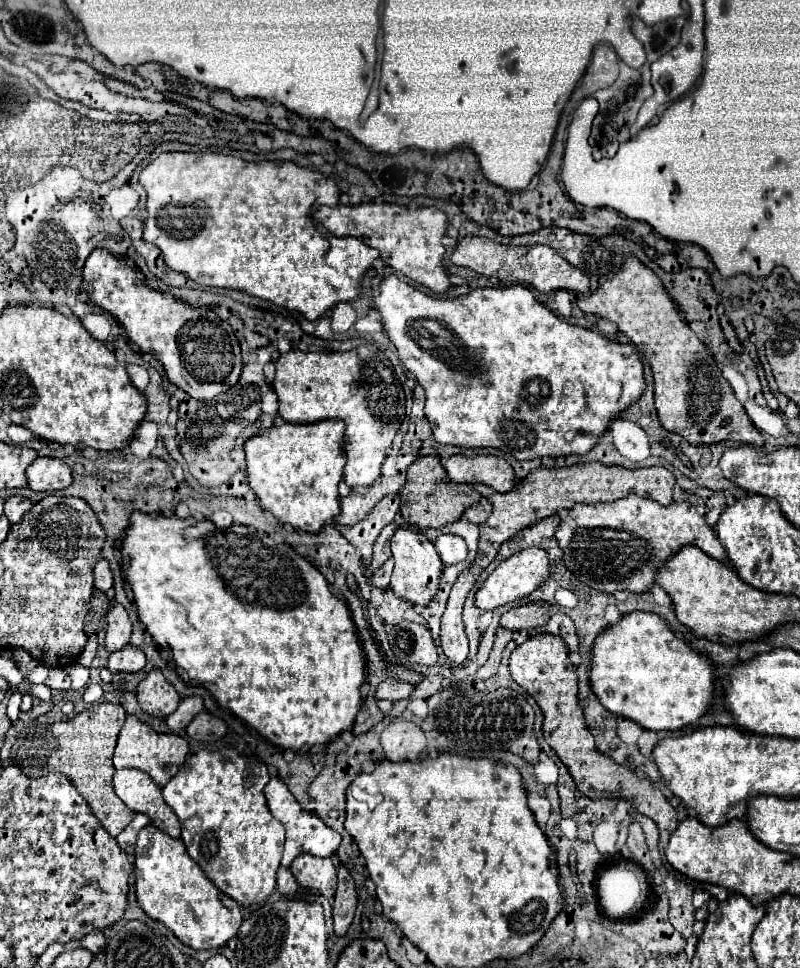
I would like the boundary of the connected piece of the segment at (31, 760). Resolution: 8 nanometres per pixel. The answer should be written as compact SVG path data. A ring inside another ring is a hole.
M103 702L93 704L89 710L79 712L71 720L25 728L11 748L11 760L31 778L39 778L55 770L67 774L77 792L87 800L87 804L91 806L93 814L99 818L103 828L111 836L117 836L131 822L133 816L133 812L123 804L123 800L115 796L111 784L115 772L111 756L117 744L117 734L125 722L125 716L127 714L121 704Z

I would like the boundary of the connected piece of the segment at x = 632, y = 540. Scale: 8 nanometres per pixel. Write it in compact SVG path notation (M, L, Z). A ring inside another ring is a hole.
M627 496L611 504L575 504L559 524L555 536L565 552L565 566L583 584L603 594L613 594L617 590L635 594L649 592L659 568L687 544L699 546L705 554L733 568L717 534L689 502L661 506L649 498Z

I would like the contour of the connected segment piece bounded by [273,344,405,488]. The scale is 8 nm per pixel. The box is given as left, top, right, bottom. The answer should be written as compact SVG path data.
M371 344L351 352L329 354L291 350L275 360L275 368L273 388L279 396L279 416L291 424L311 424L327 418L343 420L344 447L349 460L343 480L351 488L371 486L381 476L387 448L405 418L405 394L389 358Z

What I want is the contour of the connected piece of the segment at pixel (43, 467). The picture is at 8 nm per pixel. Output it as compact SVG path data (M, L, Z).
M39 456L27 468L27 482L29 482L29 488L35 492L63 490L73 484L73 474L63 460Z

